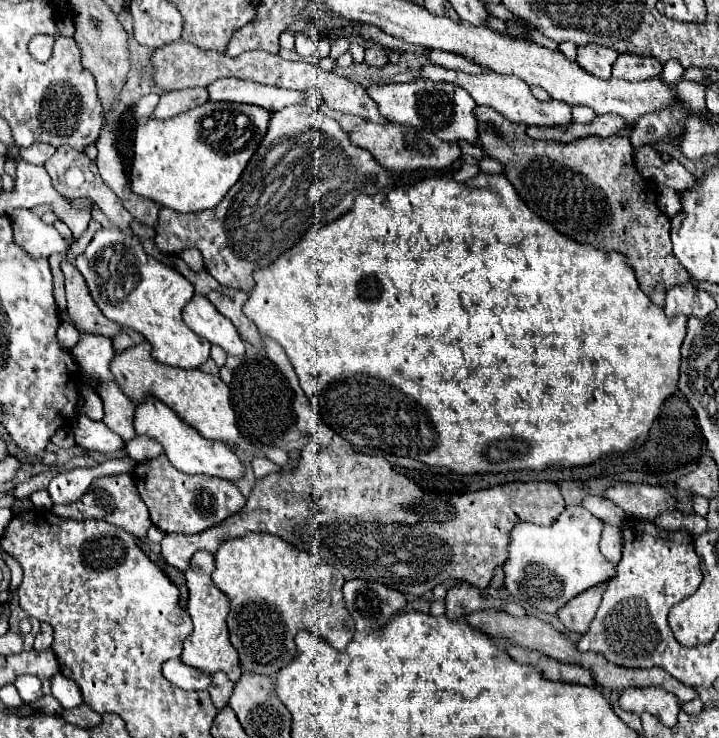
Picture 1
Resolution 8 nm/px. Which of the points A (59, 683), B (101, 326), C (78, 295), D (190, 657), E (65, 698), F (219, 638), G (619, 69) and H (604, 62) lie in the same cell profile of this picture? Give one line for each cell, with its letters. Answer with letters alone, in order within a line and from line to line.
A E
B C
D F
G
H

